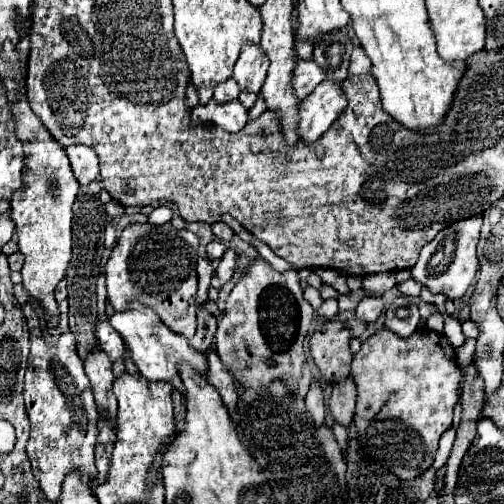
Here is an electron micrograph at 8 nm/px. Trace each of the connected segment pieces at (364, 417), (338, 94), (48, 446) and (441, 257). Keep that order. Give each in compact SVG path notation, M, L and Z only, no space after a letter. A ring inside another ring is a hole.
M379 329L367 341L363 341L361 351L353 357L351 377L357 385L357 411L355 411L355 431L359 443L369 451L371 459L383 465L387 471L399 479L415 479L425 469L433 465L437 443L441 433L453 421L453 407L457 401L457 387L463 381L463 373L455 363L455 349L441 333L413 333L409 339L399 339L387 329ZM421 339L433 341L437 347L425 347Z
M325 79L321 85L315 87L311 95L307 95L299 103L299 121L297 121L299 139L309 145L321 139L321 135L339 117L343 107L347 107L347 99L343 99L341 83Z
M25 305L25 311L27 311L29 331L31 331L31 353L29 353L29 365L25 373L25 385L23 385L23 399L31 421L27 457L31 461L33 475L45 493L45 499L57 503L65 475L79 471L83 475L89 475L91 479L97 477L95 441L99 435L99 427L97 427L99 413L93 401L89 379L77 355L75 335L65 333L49 341L43 335L37 315L29 309L29 305Z
M473 215L439 231L439 235L421 249L419 261L411 269L411 277L427 285L433 293L445 293L449 299L463 297L467 287L473 283L479 267L475 249L477 249L477 239L481 231L481 221L483 221L481 215Z

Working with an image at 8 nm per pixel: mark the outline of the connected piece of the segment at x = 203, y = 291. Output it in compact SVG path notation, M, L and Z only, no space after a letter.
M199 257L197 259L197 277L199 277L199 293L197 293L197 303L205 303L207 301L207 289L213 277L213 267L209 263L207 257Z

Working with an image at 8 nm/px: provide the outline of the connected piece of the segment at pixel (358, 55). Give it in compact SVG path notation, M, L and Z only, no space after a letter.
M355 47L353 49L353 55L351 55L349 73L351 75L363 75L363 73L369 73L369 69L371 69L371 61L367 59L367 55L363 53L361 47Z

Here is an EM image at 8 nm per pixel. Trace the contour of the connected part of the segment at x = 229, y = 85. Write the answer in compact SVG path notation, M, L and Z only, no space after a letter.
M227 79L227 81L223 81L223 83L219 83L219 85L215 87L213 99L215 99L217 103L227 103L227 101L237 99L237 95L239 95L237 83L235 83L233 79Z

